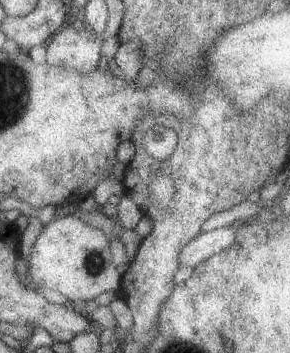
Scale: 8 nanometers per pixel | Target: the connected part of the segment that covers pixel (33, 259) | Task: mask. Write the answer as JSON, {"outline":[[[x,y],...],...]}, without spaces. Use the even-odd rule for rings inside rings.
{"outline":[[[73,213],[58,220],[51,220],[42,227],[39,236],[32,245],[30,258],[27,262],[27,281],[32,282],[33,289],[48,289],[58,292],[61,297],[65,298],[65,303],[69,306],[74,300],[92,304],[93,298],[101,292],[109,292],[109,290],[117,292],[120,288],[121,277],[115,271],[115,265],[111,260],[109,237],[100,229],[82,222]]]}

